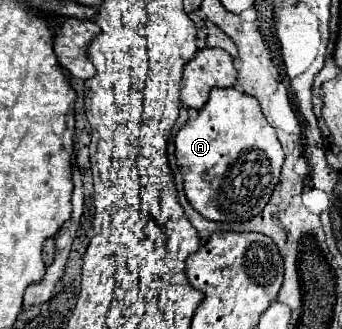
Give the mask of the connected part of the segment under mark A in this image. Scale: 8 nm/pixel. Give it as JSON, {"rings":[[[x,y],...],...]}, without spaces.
{"rings":[[[233,87],[213,89],[207,105],[197,119],[189,119],[175,137],[175,161],[183,175],[183,187],[189,205],[209,221],[247,221],[263,211],[281,173],[285,153],[279,145],[275,129],[267,123],[255,97],[249,97]]]}

